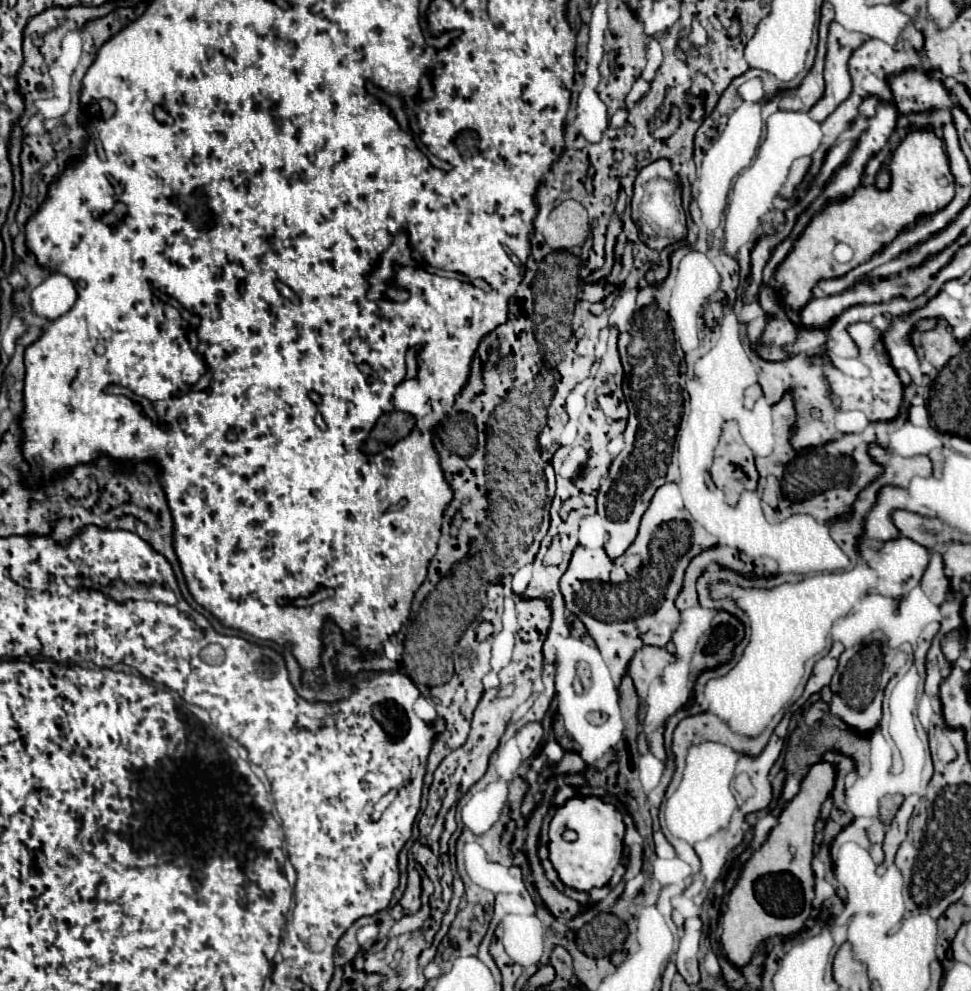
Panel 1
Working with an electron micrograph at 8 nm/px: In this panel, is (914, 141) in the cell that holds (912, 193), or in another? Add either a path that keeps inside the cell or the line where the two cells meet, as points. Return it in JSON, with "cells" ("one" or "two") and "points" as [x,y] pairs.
{"cells":"one","points":[[922,167]]}

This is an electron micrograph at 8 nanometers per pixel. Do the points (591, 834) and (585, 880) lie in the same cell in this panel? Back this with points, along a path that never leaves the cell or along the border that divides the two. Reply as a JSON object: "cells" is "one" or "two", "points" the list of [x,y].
{"cells":"one","points":[[593,878]]}

